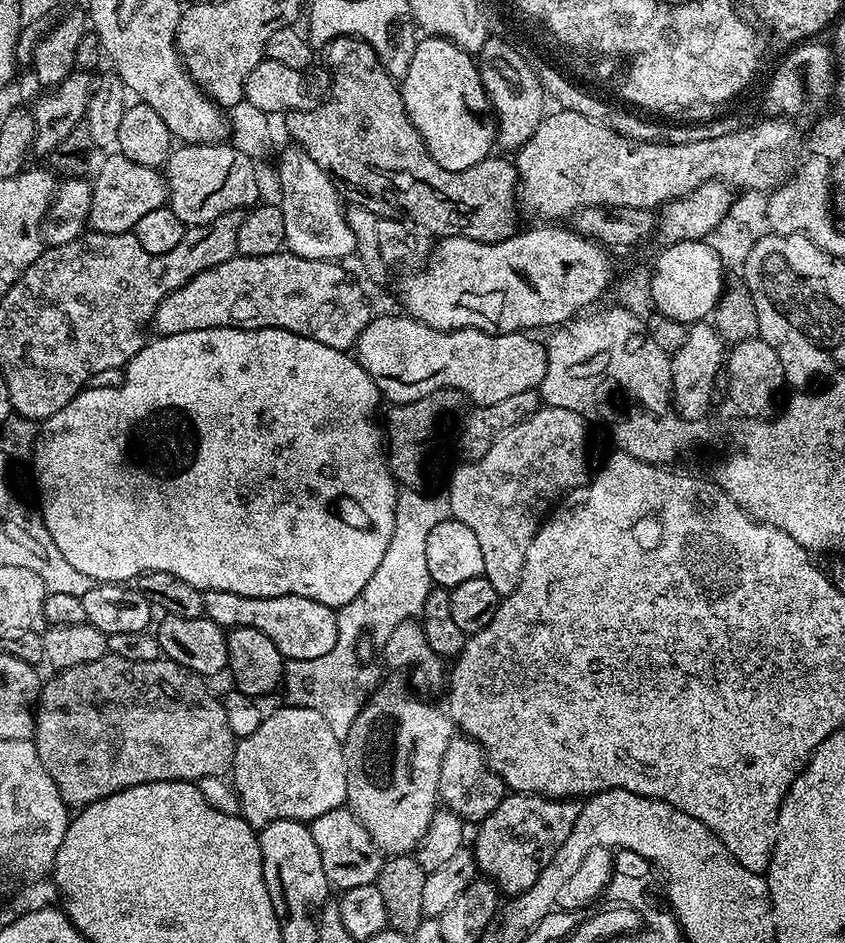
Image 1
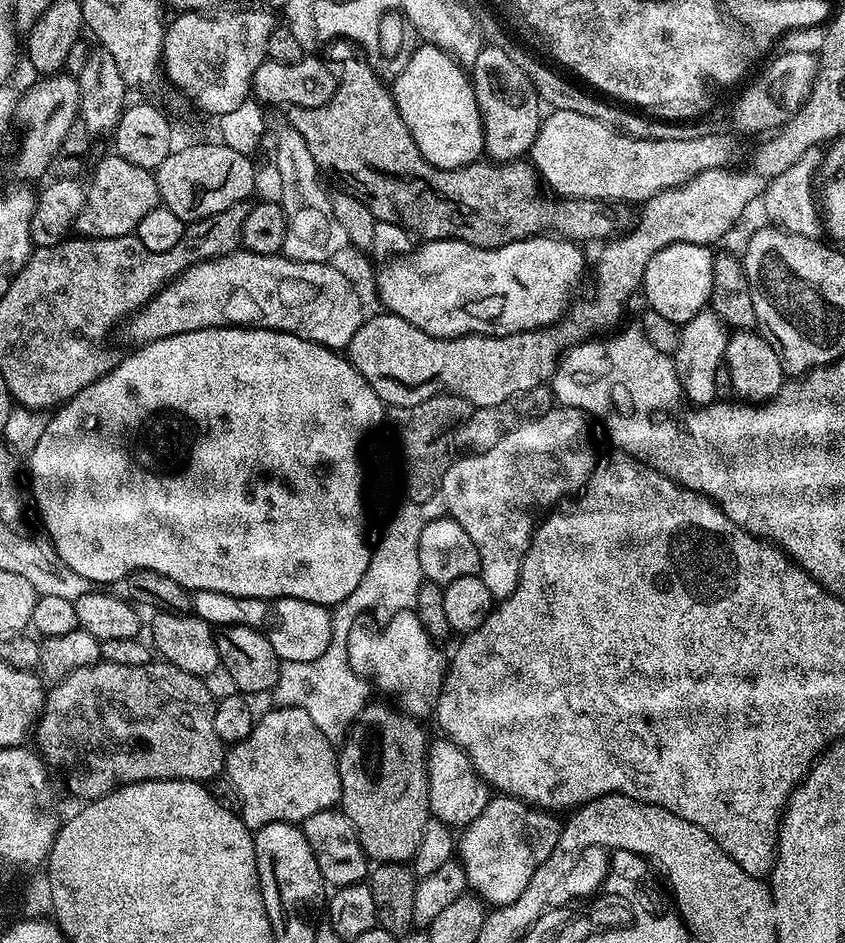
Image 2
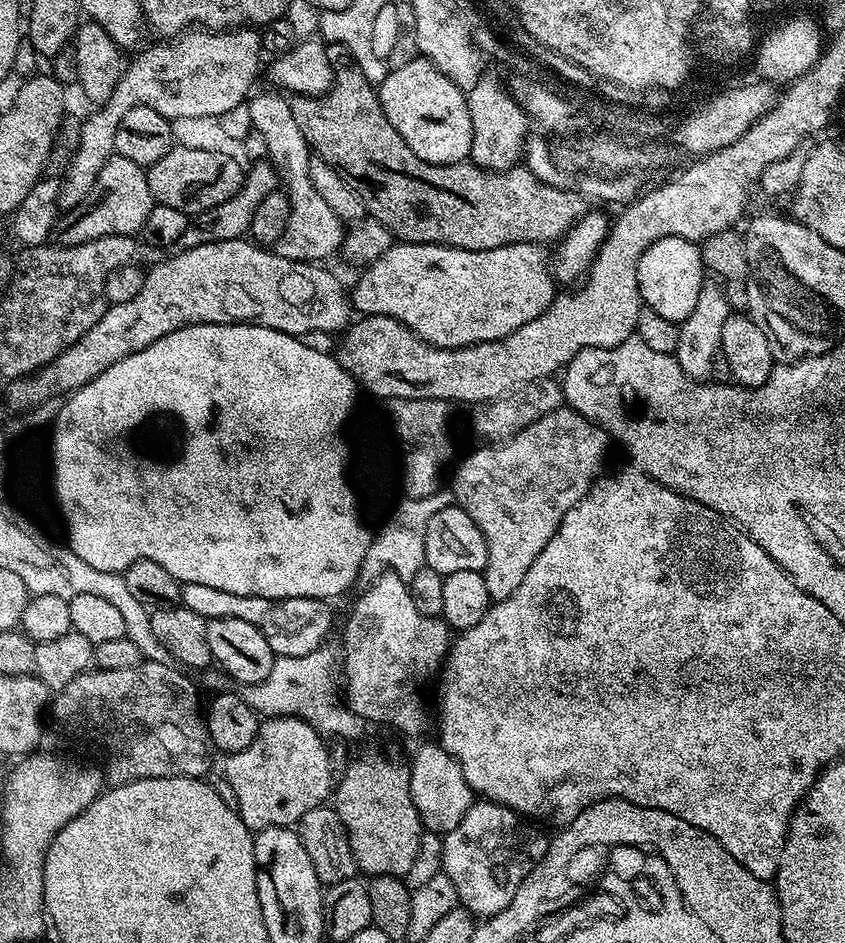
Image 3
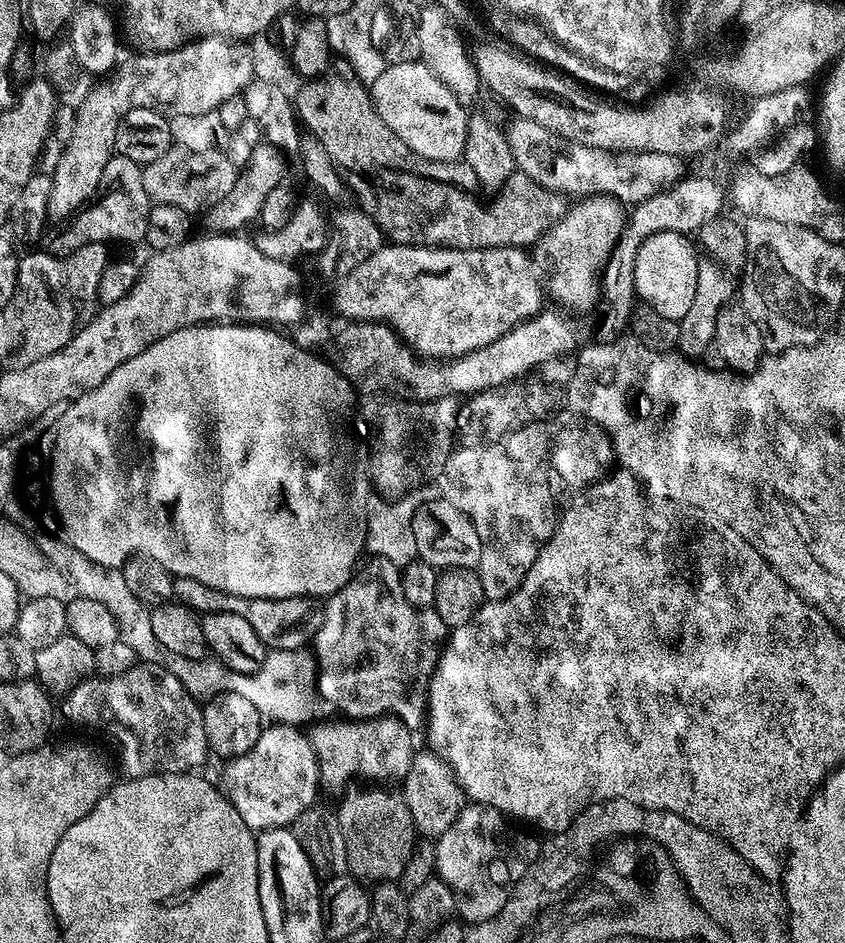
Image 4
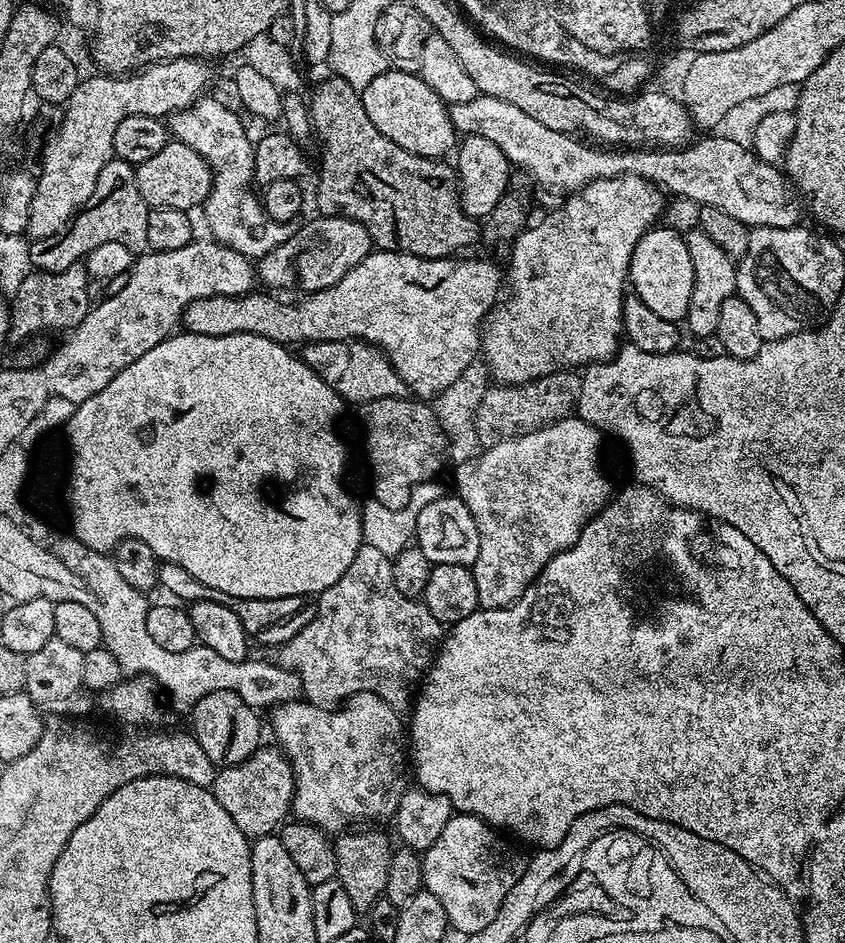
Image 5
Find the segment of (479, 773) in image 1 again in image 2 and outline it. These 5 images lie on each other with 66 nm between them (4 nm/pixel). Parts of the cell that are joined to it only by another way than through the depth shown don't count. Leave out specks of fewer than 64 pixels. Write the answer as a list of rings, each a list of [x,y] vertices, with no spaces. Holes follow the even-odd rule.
[[[447,738],[433,739],[428,745],[428,811],[437,820],[453,830],[462,830],[486,810],[490,789],[474,770],[470,758]]]

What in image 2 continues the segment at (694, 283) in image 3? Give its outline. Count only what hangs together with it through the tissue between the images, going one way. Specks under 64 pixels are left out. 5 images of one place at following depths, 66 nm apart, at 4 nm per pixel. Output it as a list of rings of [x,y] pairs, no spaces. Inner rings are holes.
[[[671,244],[658,250],[658,254],[646,262],[642,296],[644,292],[647,307],[681,326],[690,322],[694,314],[705,311],[712,299],[713,255],[713,249],[703,244]]]

